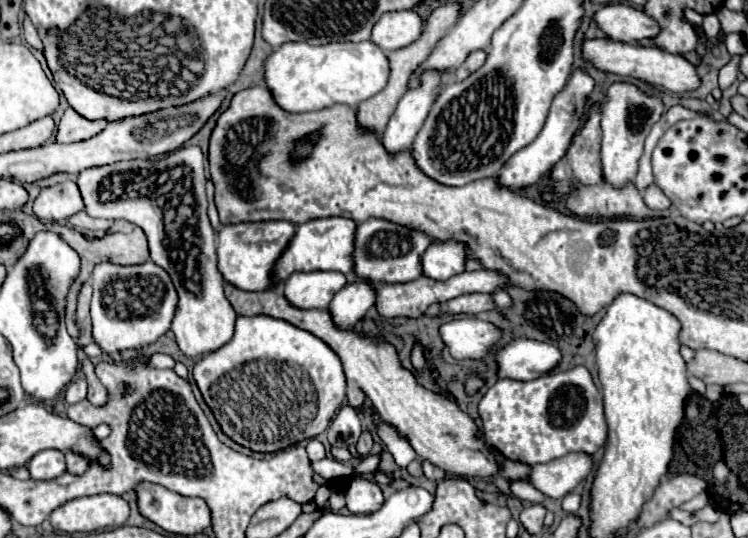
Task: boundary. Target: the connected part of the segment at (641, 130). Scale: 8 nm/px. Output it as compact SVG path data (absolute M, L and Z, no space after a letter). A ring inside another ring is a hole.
M614 82L608 86L606 102L600 110L600 128L602 128L602 150L600 150L600 162L604 170L604 178L614 184L622 186L630 180L634 180L638 170L638 160L644 152L644 140L652 128L664 114L664 102L662 98L654 96L652 92L632 84L632 82Z

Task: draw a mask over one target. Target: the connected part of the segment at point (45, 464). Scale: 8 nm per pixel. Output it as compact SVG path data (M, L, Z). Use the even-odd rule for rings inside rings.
M42 450L38 456L34 456L28 464L30 476L34 480L52 480L58 478L62 472L66 472L66 460L64 452L60 450Z

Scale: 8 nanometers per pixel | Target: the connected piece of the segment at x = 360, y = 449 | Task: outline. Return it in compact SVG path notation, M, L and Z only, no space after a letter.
M364 432L362 436L360 436L360 440L358 440L358 444L356 444L356 452L360 454L360 456L368 456L368 452L371 451L373 446L373 437L372 433Z

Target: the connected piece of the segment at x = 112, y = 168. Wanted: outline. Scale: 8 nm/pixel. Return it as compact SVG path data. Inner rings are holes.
M198 146L178 148L166 158L160 160L128 160L128 162L114 162L108 166L88 168L80 172L78 176L78 188L82 192L86 212L94 218L106 218L106 220L126 220L136 226L140 226L148 238L150 246L150 260L156 262L160 268L164 268L170 278L174 280L174 286L178 288L178 312L172 322L172 332L176 336L176 342L180 350L190 356L206 356L220 346L224 346L234 336L234 322L236 312L228 298L224 296L224 278L218 270L218 258L216 258L216 238L214 230L208 222L208 200L206 200L206 176L204 176L204 156Z

